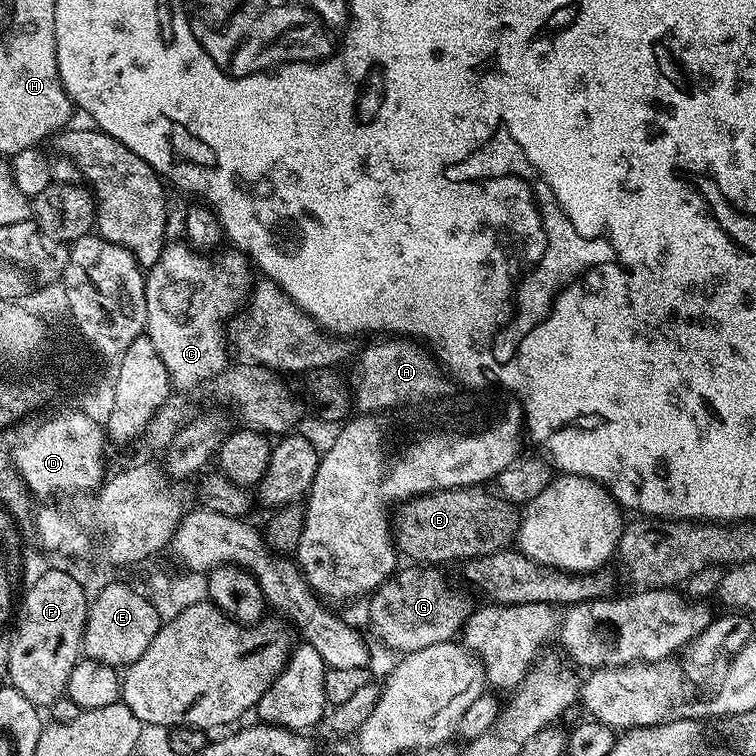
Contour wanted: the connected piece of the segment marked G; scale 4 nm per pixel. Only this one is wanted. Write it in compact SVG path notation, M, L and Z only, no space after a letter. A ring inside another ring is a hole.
M408 566L408 569L397 571L386 583L371 593L368 604L368 628L388 648L393 648L396 654L407 654L414 650L422 650L426 646L447 644L452 636L461 631L464 623L473 611L471 604L464 596L444 588L444 580L439 576L437 569L432 566Z

